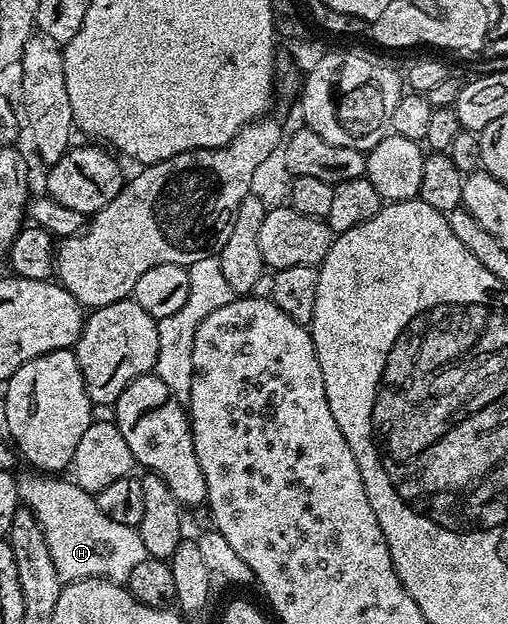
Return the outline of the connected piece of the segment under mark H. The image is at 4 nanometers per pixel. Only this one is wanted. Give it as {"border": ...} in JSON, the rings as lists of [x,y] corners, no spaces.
{"border":[[[38,473],[22,483],[23,504],[31,509],[34,517],[38,517],[38,525],[46,539],[50,558],[54,561],[54,569],[58,569],[61,581],[74,579],[110,579],[114,583],[123,584],[129,577],[134,565],[149,558],[146,545],[142,545],[139,530],[130,525],[118,525],[118,521],[110,521],[102,509],[98,509],[95,494],[82,489],[71,478],[47,477]]]}

